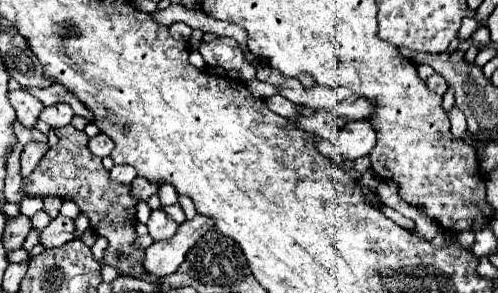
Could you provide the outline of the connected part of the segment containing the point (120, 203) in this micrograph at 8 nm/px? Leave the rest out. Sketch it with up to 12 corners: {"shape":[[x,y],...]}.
{"shape":[[55,130],[59,144],[23,180],[27,196],[61,196],[109,238],[103,260],[127,274],[133,246],[129,184],[109,178],[87,134]]}

